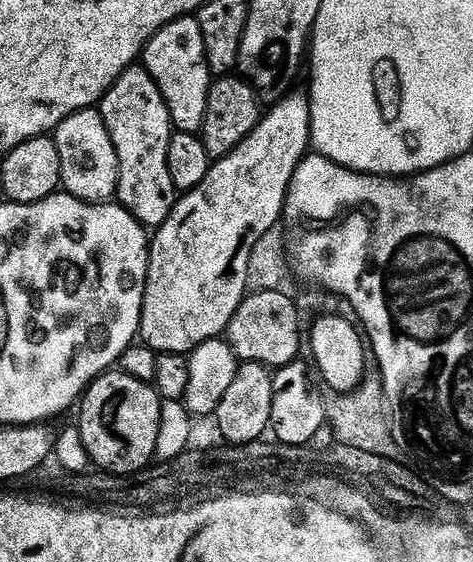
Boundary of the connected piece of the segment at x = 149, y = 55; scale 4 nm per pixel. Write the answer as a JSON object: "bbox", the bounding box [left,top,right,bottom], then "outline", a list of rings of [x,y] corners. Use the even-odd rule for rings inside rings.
{"bbox":[140,16,212,133],"outline":[[[197,16],[178,17],[172,23],[165,25],[142,50],[140,61],[152,75],[152,79],[168,107],[171,126],[180,133],[198,133],[204,123],[204,111],[208,107],[208,91],[212,84],[212,74],[204,51],[204,31],[200,31]]]}

